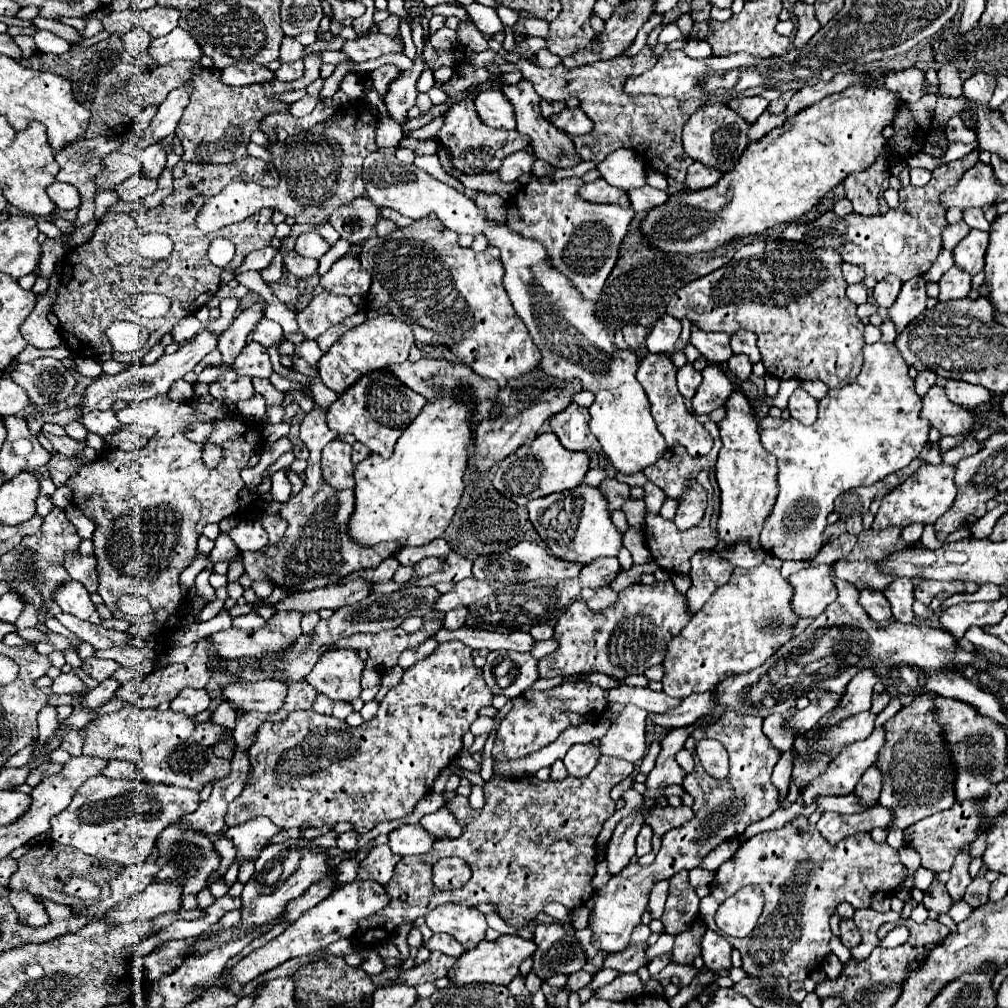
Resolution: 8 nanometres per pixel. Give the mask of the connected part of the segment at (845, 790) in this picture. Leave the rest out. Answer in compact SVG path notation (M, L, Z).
M875 727L873 733L841 749L837 759L829 767L809 781L803 791L803 803L809 805L817 795L849 795L853 793L861 775L875 763L879 749L883 747L885 727Z

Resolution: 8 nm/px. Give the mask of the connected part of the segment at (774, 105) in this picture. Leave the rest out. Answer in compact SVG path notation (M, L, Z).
M796 91L783 92L777 101L771 101L771 103L769 103L769 109L767 109L767 111L769 111L769 113L781 113L795 93Z

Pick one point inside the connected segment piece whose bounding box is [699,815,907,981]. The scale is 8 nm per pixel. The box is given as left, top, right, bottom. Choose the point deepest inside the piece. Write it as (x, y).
(803, 877)

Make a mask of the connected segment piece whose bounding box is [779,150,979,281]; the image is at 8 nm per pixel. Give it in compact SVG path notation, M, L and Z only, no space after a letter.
M973 150L962 159L943 163L933 171L933 179L925 187L903 187L901 207L887 211L885 215L863 217L851 213L845 219L837 219L837 215L829 211L815 221L787 225L779 237L803 241L811 247L833 247L839 251L845 263L865 267L865 273L873 275L877 281L885 279L887 275L897 275L901 281L925 275L941 251L941 231L947 225L945 209L937 203L937 199L941 191L953 187L953 183L957 183L957 179L978 161L979 152Z

